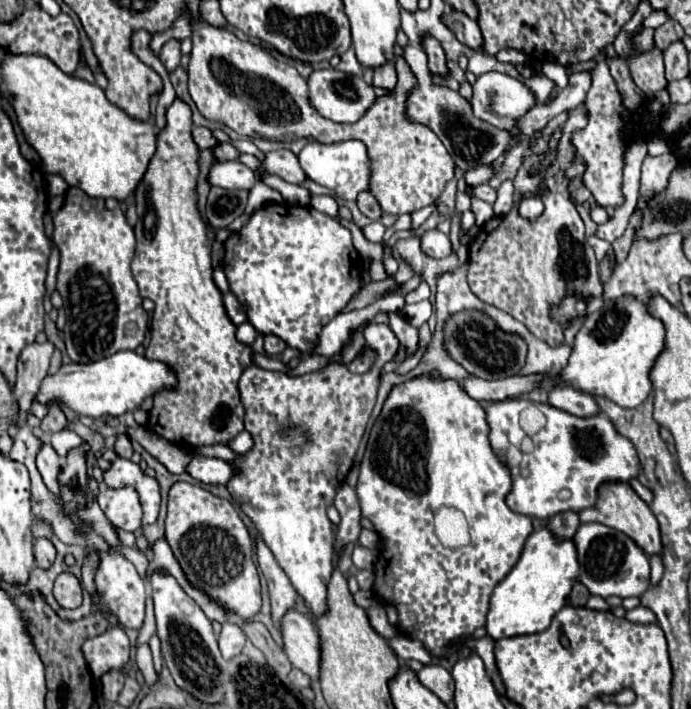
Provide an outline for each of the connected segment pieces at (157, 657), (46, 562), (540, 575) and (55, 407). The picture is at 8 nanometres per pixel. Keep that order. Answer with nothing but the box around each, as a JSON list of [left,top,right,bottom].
[[150,634,164,674],[34,538,56,568],[486,528,578,640],[40,400,68,432]]

